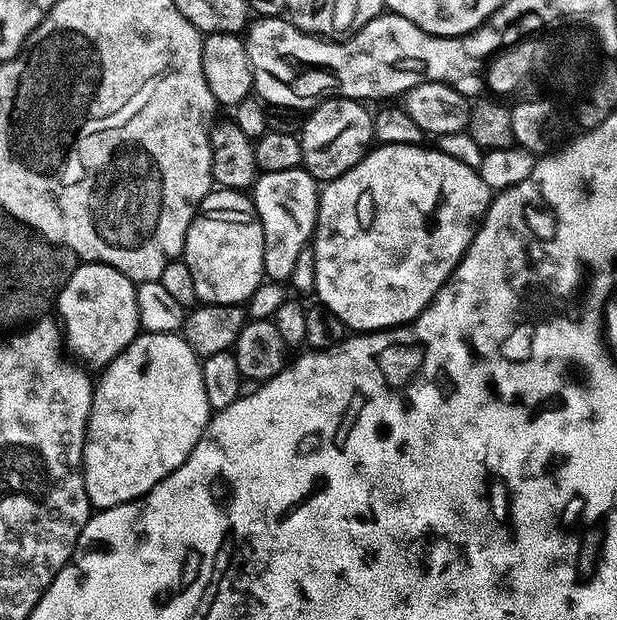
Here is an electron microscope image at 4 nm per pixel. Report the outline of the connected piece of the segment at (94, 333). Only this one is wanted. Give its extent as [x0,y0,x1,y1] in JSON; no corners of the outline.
[58,262,141,366]

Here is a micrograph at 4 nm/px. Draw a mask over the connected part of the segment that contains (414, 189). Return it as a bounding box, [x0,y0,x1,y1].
[310,144,493,333]

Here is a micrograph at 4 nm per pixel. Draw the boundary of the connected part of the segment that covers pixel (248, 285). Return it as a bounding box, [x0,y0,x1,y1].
[182,188,265,305]

